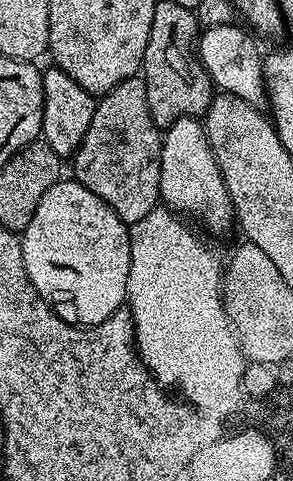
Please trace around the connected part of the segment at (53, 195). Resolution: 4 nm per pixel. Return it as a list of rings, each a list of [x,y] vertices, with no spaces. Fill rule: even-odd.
[[[59,179],[41,197],[30,223],[22,232],[24,266],[30,275],[30,283],[42,295],[42,299],[52,307],[66,323],[87,327],[97,325],[114,311],[118,311],[128,295],[130,279],[130,239],[129,226],[94,191],[86,191],[74,179]]]

